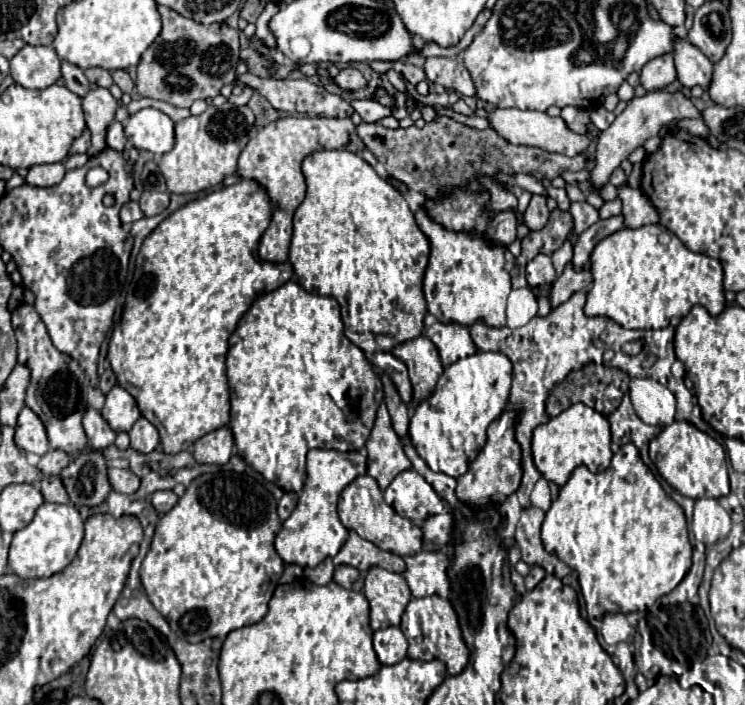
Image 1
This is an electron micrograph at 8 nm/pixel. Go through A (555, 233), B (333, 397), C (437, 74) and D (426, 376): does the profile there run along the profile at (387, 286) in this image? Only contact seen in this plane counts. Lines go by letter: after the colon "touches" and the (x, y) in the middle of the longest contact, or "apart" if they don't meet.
A: apart
B: touches (340, 314)
C: apart
D: touches (406, 341)

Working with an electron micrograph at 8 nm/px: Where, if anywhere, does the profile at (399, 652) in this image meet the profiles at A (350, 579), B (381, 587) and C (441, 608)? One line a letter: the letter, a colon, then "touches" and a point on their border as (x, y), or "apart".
A: apart
B: touches (385, 628)
C: touches (406, 639)

